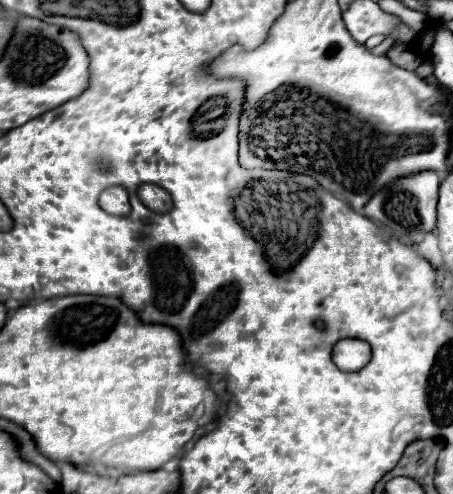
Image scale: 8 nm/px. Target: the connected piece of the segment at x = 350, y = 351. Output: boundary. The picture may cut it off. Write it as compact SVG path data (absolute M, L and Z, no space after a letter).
M340 340L334 346L332 360L340 370L356 372L370 360L370 346L362 340Z

